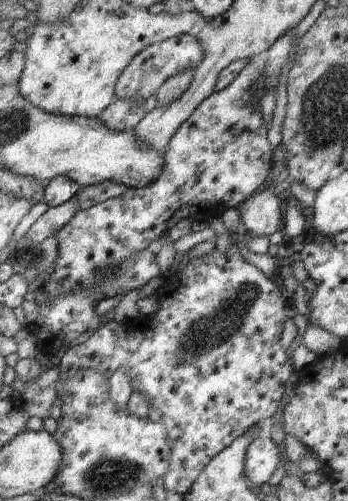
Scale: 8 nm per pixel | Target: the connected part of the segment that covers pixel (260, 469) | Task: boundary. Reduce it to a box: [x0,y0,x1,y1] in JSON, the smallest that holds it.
[246,434,281,485]

